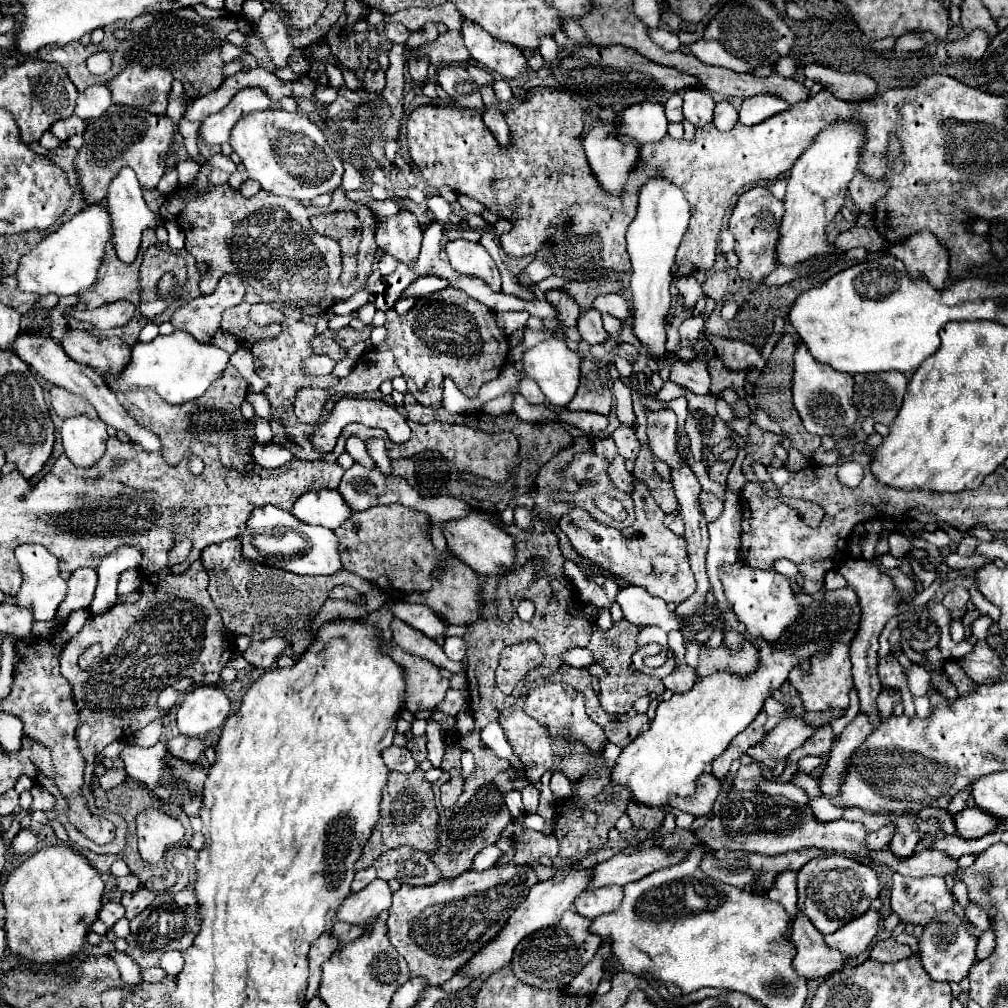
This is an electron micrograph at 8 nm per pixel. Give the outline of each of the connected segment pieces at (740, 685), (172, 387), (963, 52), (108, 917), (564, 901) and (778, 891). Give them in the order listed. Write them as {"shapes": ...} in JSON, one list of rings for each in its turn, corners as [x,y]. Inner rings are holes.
{"shapes":[[[[851,586],[833,590],[833,592],[825,592],[823,596],[819,596],[809,608],[803,610],[801,618],[789,628],[789,632],[785,632],[785,636],[781,640],[777,640],[771,648],[771,644],[759,640],[759,658],[761,658],[761,666],[755,674],[749,674],[747,678],[739,678],[739,676],[731,676],[731,674],[711,674],[705,678],[699,678],[697,684],[687,692],[687,694],[673,694],[671,700],[661,702],[655,710],[655,720],[651,722],[649,730],[637,734],[637,738],[627,744],[621,752],[621,756],[617,758],[615,768],[611,770],[611,784],[613,786],[623,786],[631,790],[631,802],[639,802],[643,806],[665,806],[669,802],[669,796],[681,796],[681,798],[689,798],[691,794],[695,794],[695,786],[697,786],[697,778],[707,772],[707,768],[711,766],[711,762],[729,746],[729,742],[743,732],[753,718],[759,714],[759,710],[763,708],[765,698],[771,694],[771,690],[777,690],[785,680],[787,674],[791,672],[791,668],[801,666],[803,670],[809,670],[809,660],[811,656],[821,650],[827,648],[831,642],[849,642],[859,626],[859,604],[857,604],[857,596],[853,592]]],[[[173,330],[169,336],[157,336],[155,340],[141,344],[137,342],[131,350],[131,362],[121,370],[121,374],[103,374],[111,392],[131,392],[139,388],[159,390],[159,396],[169,404],[183,404],[199,398],[209,384],[221,376],[229,362],[229,354],[217,346],[201,344],[191,338],[189,332]]],[[[973,30],[963,40],[947,44],[947,54],[949,54],[949,58],[973,58],[973,60],[979,60],[987,50],[989,40],[991,38],[987,38],[987,34],[983,34],[983,30]]],[[[105,902],[103,908],[99,910],[99,918],[111,928],[117,920],[121,920],[125,916],[125,910],[119,902]]],[[[573,870],[573,872],[565,872],[565,874],[557,874],[547,882],[539,882],[535,884],[527,898],[513,910],[511,918],[507,920],[507,926],[503,926],[503,930],[491,940],[487,942],[487,946],[483,946],[479,950],[479,954],[475,954],[461,970],[459,974],[471,980],[487,980],[491,974],[495,974],[495,970],[501,970],[503,966],[507,966],[513,958],[513,950],[515,946],[527,936],[533,934],[535,930],[547,928],[547,926],[555,926],[559,924],[559,918],[563,912],[567,912],[571,908],[571,902],[585,890],[587,886],[587,870]]],[[[783,870],[783,874],[779,874],[779,878],[775,878],[775,886],[771,886],[767,896],[773,902],[779,902],[785,908],[785,912],[789,914],[789,918],[795,920],[795,914],[799,912],[799,908],[797,908],[797,872]]]]}

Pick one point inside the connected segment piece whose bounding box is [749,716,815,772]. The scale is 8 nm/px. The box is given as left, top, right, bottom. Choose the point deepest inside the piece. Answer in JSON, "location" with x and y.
{"location":[790,733]}

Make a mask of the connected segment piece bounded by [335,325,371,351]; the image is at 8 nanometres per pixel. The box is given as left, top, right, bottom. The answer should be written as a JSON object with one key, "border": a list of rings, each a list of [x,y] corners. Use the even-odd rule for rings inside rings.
{"border":[[[349,325],[343,327],[335,334],[335,341],[345,351],[355,345],[355,342],[366,340],[370,337],[371,330],[367,329],[365,332],[358,332],[352,329]]]}

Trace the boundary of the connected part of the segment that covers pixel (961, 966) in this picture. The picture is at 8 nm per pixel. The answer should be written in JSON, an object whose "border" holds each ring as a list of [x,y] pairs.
{"border":[[[941,914],[935,922],[931,922],[921,938],[919,938],[919,952],[921,952],[921,964],[927,970],[927,974],[933,980],[941,982],[959,982],[961,978],[967,976],[969,966],[975,964],[975,946],[977,938],[973,938],[967,928],[963,926],[961,918],[955,914]]]}

